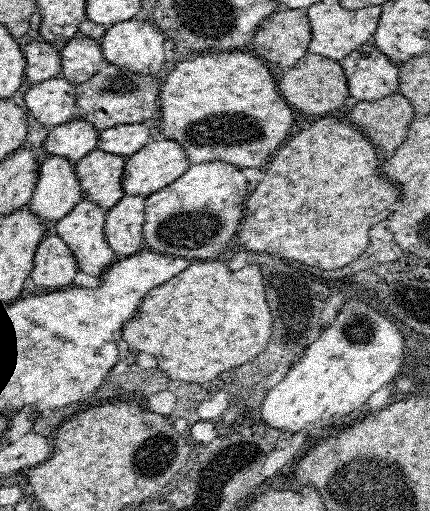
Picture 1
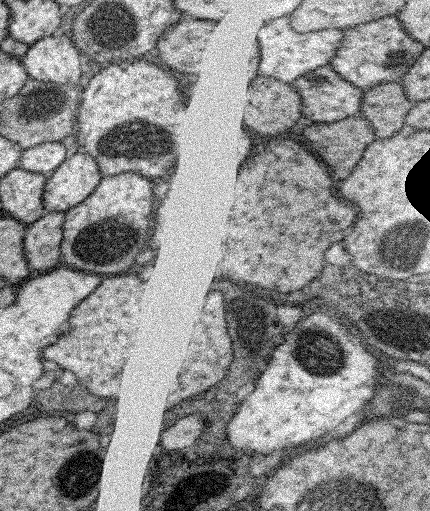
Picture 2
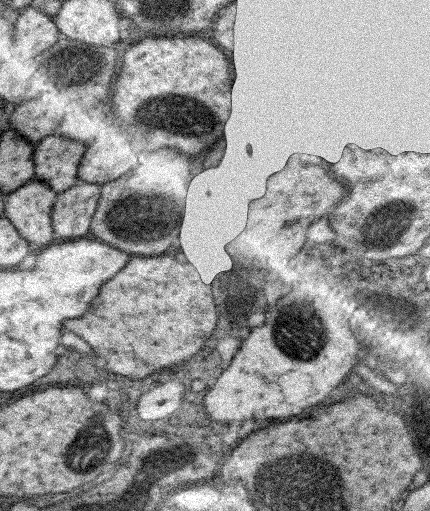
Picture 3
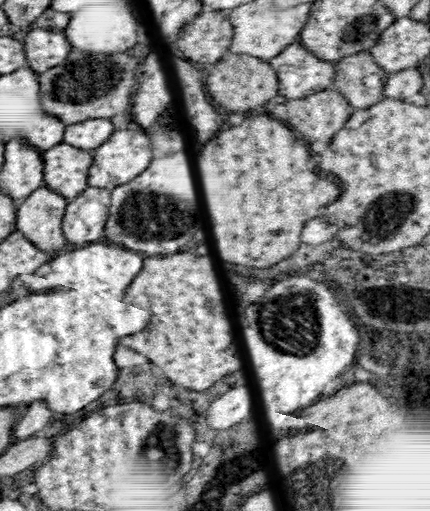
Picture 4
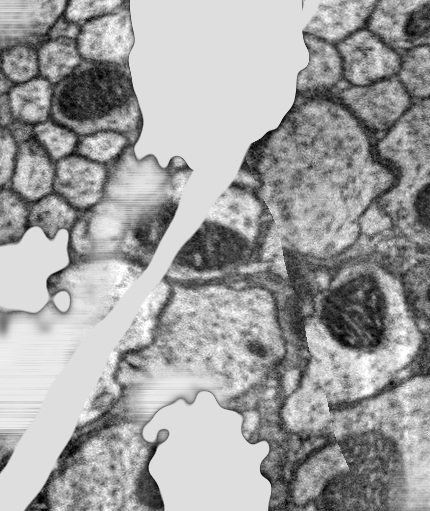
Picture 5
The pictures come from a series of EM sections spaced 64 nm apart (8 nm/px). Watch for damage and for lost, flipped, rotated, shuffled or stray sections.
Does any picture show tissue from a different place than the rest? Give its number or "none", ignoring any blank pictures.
none

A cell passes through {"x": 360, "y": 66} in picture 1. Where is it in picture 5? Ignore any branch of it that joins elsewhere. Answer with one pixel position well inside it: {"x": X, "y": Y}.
{"x": 367, "y": 61}

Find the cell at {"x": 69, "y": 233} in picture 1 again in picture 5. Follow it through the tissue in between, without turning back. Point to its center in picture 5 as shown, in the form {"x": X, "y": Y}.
{"x": 49, "y": 219}

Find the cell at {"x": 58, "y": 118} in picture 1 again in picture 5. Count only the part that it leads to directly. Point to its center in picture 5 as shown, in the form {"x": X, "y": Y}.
{"x": 30, "y": 103}

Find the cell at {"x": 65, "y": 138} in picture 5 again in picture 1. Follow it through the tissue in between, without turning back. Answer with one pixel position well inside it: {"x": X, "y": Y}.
{"x": 76, "y": 138}

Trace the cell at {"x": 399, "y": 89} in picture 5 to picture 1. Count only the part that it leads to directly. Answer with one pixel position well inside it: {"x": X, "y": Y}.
{"x": 384, "y": 122}

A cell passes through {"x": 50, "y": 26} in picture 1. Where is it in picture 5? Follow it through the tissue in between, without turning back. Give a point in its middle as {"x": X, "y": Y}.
{"x": 44, "y": 2}

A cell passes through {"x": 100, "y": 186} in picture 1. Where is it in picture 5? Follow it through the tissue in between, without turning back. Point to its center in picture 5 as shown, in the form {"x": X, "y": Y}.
{"x": 80, "y": 181}

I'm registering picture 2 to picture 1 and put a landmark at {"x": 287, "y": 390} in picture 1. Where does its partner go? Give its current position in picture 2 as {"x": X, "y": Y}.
{"x": 247, "y": 418}

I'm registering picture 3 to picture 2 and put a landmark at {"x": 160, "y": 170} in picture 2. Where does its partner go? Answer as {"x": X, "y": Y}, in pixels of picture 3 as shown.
{"x": 196, "y": 153}

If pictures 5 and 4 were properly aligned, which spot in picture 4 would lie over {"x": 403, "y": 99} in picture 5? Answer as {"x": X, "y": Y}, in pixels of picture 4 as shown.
{"x": 346, "y": 105}

